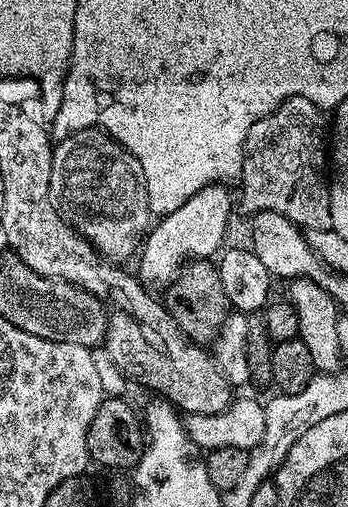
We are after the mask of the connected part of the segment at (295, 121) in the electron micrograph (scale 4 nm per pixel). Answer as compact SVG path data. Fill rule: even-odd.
M294 96L279 104L249 130L243 147L241 206L247 214L285 214L303 229L332 229L329 181L329 120L309 98Z

